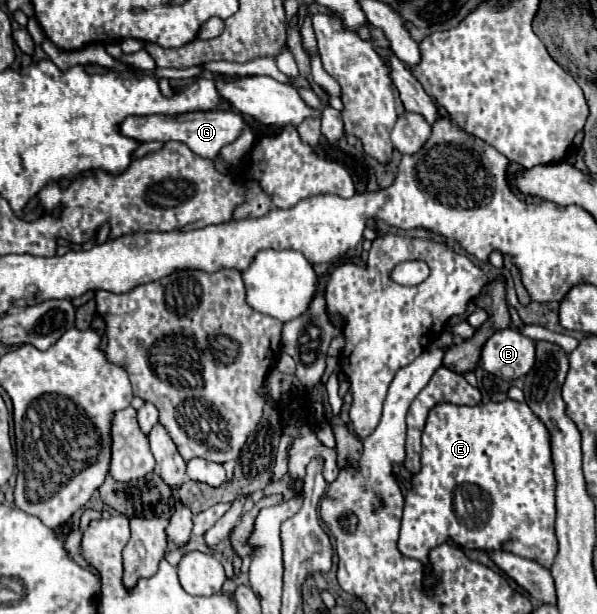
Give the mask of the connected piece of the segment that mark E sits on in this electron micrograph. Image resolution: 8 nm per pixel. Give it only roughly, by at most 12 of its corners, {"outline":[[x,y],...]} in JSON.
{"outline":[[525,402],[439,404],[399,550],[549,568],[551,436]]}

